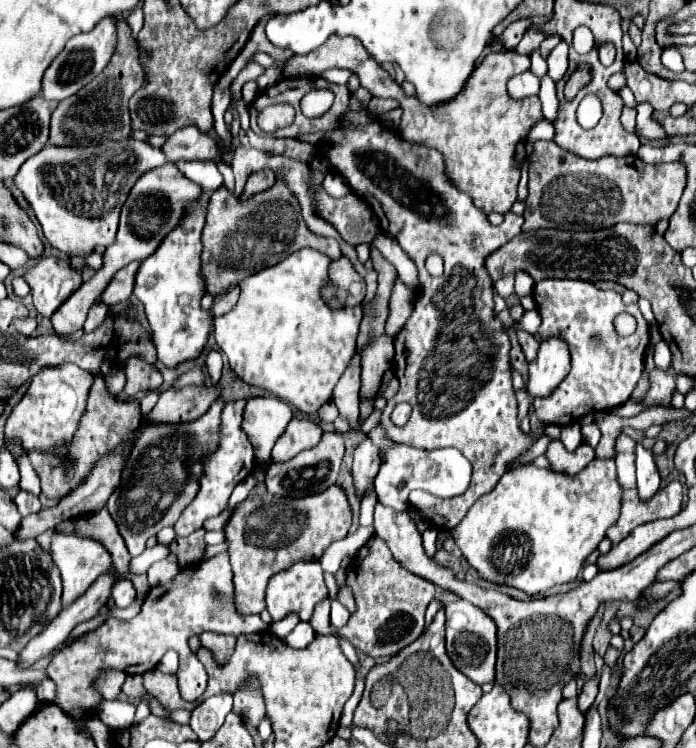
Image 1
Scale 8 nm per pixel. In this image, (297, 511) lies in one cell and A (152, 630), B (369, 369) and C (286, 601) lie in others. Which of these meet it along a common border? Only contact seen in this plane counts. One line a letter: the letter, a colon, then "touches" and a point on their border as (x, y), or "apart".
A: touches (234, 589)
B: apart
C: touches (280, 571)

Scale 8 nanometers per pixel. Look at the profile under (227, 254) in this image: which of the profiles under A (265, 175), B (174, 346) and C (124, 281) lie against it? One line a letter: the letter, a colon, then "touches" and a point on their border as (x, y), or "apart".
A: touches (257, 192)
B: touches (200, 254)
C: apart

